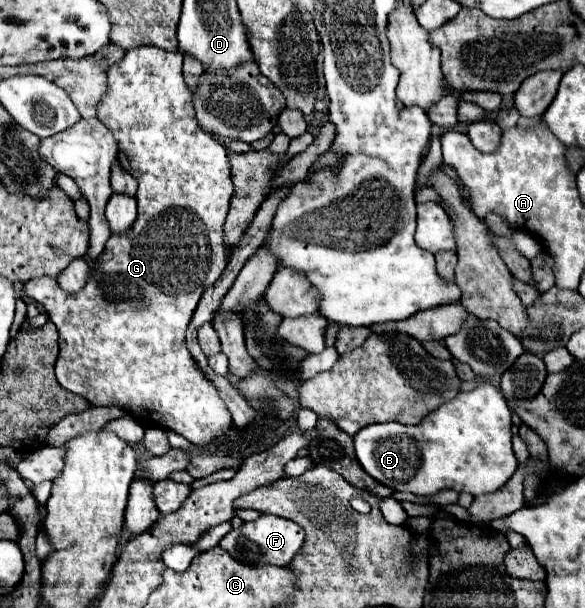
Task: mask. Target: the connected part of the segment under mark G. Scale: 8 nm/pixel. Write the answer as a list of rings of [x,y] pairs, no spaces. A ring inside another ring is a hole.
[[[136,47],[126,51],[126,57],[112,65],[108,71],[108,91],[102,97],[100,105],[98,105],[98,119],[110,129],[110,133],[114,135],[116,143],[118,143],[118,159],[122,163],[122,167],[132,173],[138,181],[138,217],[132,225],[132,229],[128,229],[128,233],[122,233],[120,237],[110,237],[106,243],[104,253],[100,255],[100,259],[90,267],[90,279],[86,283],[86,287],[76,293],[70,295],[66,291],[60,289],[60,285],[56,283],[56,279],[52,277],[38,277],[28,281],[28,285],[24,285],[24,293],[28,299],[40,303],[46,311],[46,315],[50,317],[50,321],[56,325],[58,335],[60,335],[60,355],[56,361],[56,379],[58,383],[76,393],[86,397],[92,405],[120,405],[120,407],[128,407],[128,411],[132,413],[132,417],[142,423],[144,427],[162,427],[162,429],[172,429],[178,435],[186,437],[190,443],[194,445],[208,445],[212,439],[222,437],[230,431],[232,427],[232,417],[224,405],[224,401],[220,399],[218,391],[214,389],[214,385],[202,375],[202,371],[196,367],[196,361],[192,359],[188,347],[186,347],[186,327],[188,321],[192,319],[192,313],[204,293],[204,289],[208,289],[208,285],[212,285],[222,271],[226,269],[228,257],[230,257],[230,249],[224,243],[224,221],[228,215],[228,207],[230,207],[230,199],[232,199],[232,179],[230,179],[230,163],[228,163],[228,153],[226,149],[216,143],[208,133],[204,133],[196,121],[196,111],[192,105],[192,93],[188,89],[188,85],[184,83],[182,77],[182,55],[180,51],[164,51],[158,47]]]

